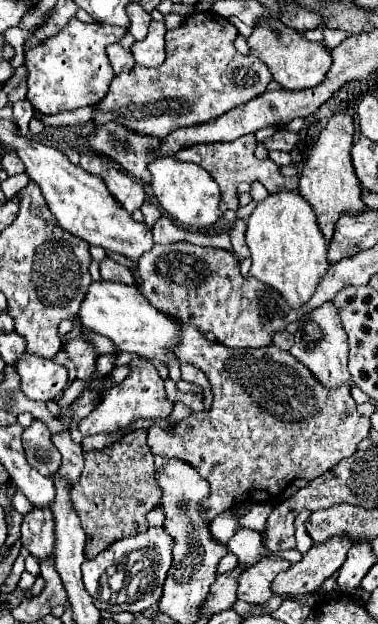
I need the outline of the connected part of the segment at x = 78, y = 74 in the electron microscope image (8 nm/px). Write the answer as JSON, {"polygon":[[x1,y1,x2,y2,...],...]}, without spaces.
{"polygon":[[71,17,57,35,25,49,27,95,31,105,47,115,97,105,107,95,107,89,115,77,105,49,111,43,119,43,127,31,129,29,119,29,115,25,83,23,77,17]]}

